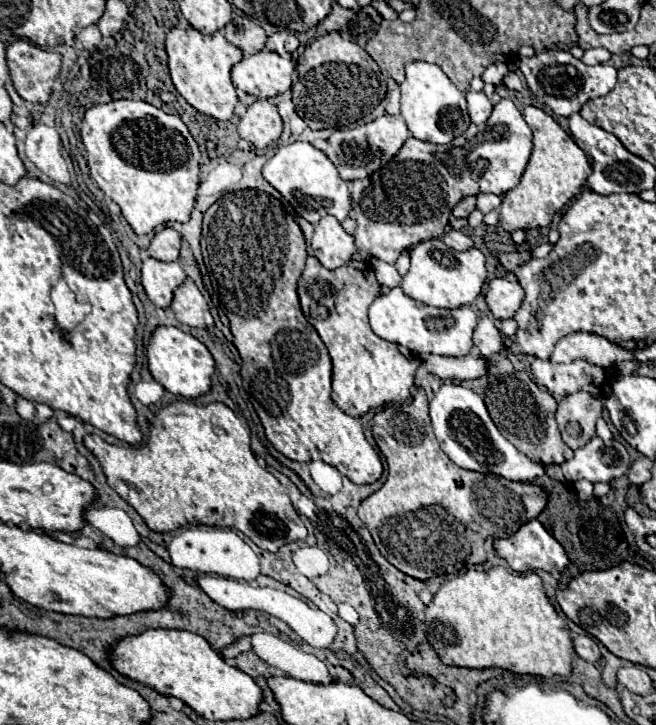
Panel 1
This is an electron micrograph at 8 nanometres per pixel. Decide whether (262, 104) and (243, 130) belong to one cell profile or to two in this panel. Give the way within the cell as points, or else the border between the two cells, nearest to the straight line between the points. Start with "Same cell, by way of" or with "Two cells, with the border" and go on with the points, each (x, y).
Same cell, by way of (249, 117)

